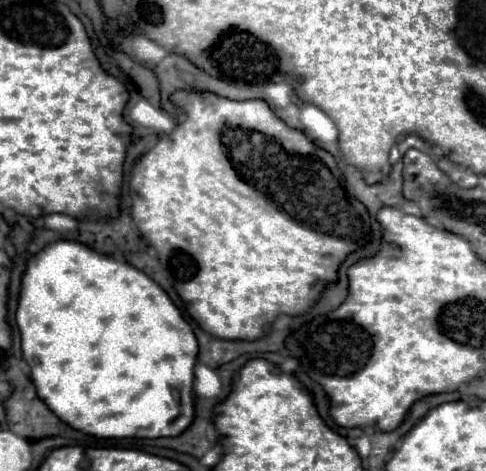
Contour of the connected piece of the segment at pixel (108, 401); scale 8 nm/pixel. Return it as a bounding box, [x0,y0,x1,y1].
[16,239,198,439]

